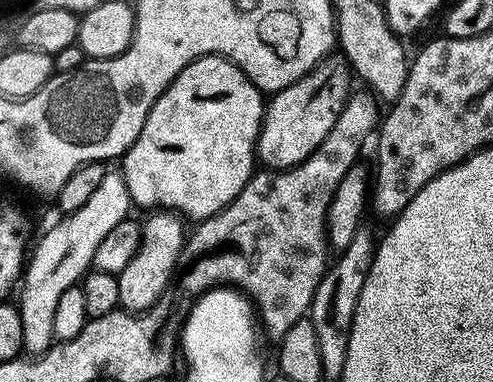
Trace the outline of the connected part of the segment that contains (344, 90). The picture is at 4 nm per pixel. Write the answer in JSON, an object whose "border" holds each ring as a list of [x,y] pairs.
{"border":[[[332,54],[311,68],[298,82],[275,93],[267,101],[260,136],[256,140],[259,163],[265,169],[279,170],[293,168],[310,158],[310,154],[322,146],[334,122],[338,122],[338,114],[342,114],[350,95],[348,83],[353,83],[353,80],[354,73],[348,59],[342,54]]]}

